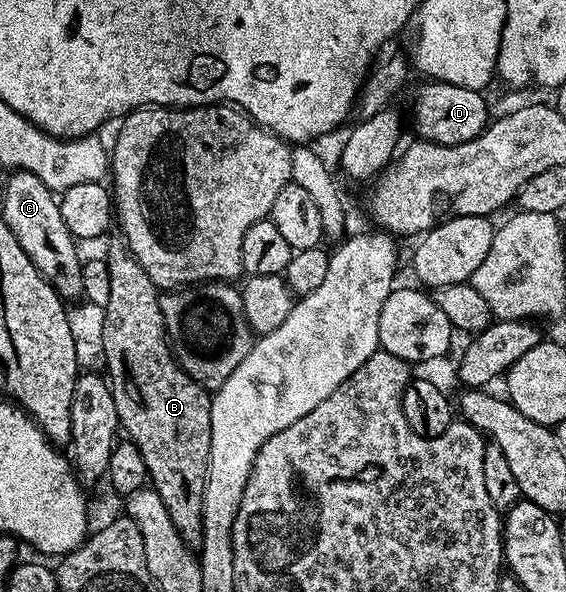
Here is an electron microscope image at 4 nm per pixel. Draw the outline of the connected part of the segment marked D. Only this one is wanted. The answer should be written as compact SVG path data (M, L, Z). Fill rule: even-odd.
M431 80L423 82L415 92L415 101L411 104L411 120L415 123L415 136L420 140L428 140L434 144L460 144L469 142L473 138L480 136L487 129L493 113L487 109L486 95L477 90L469 90L465 86L453 86L444 84L442 80Z

